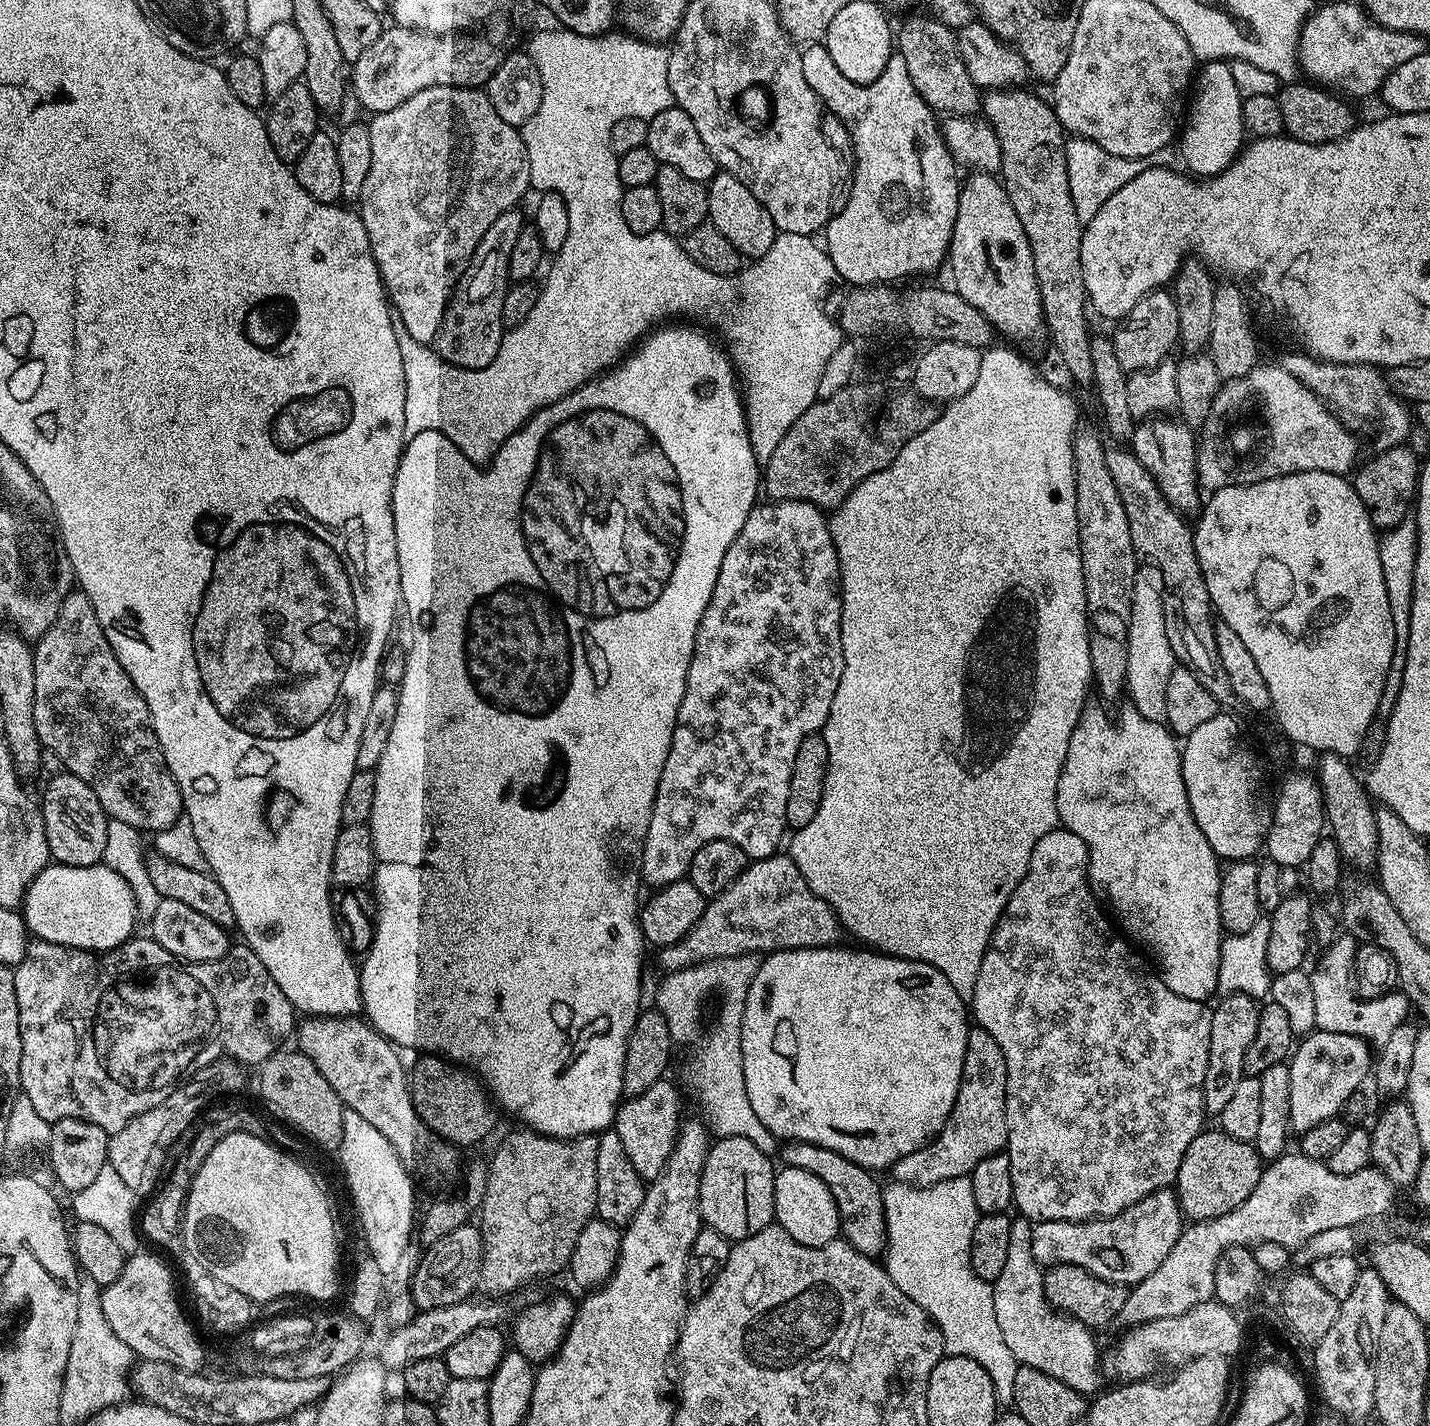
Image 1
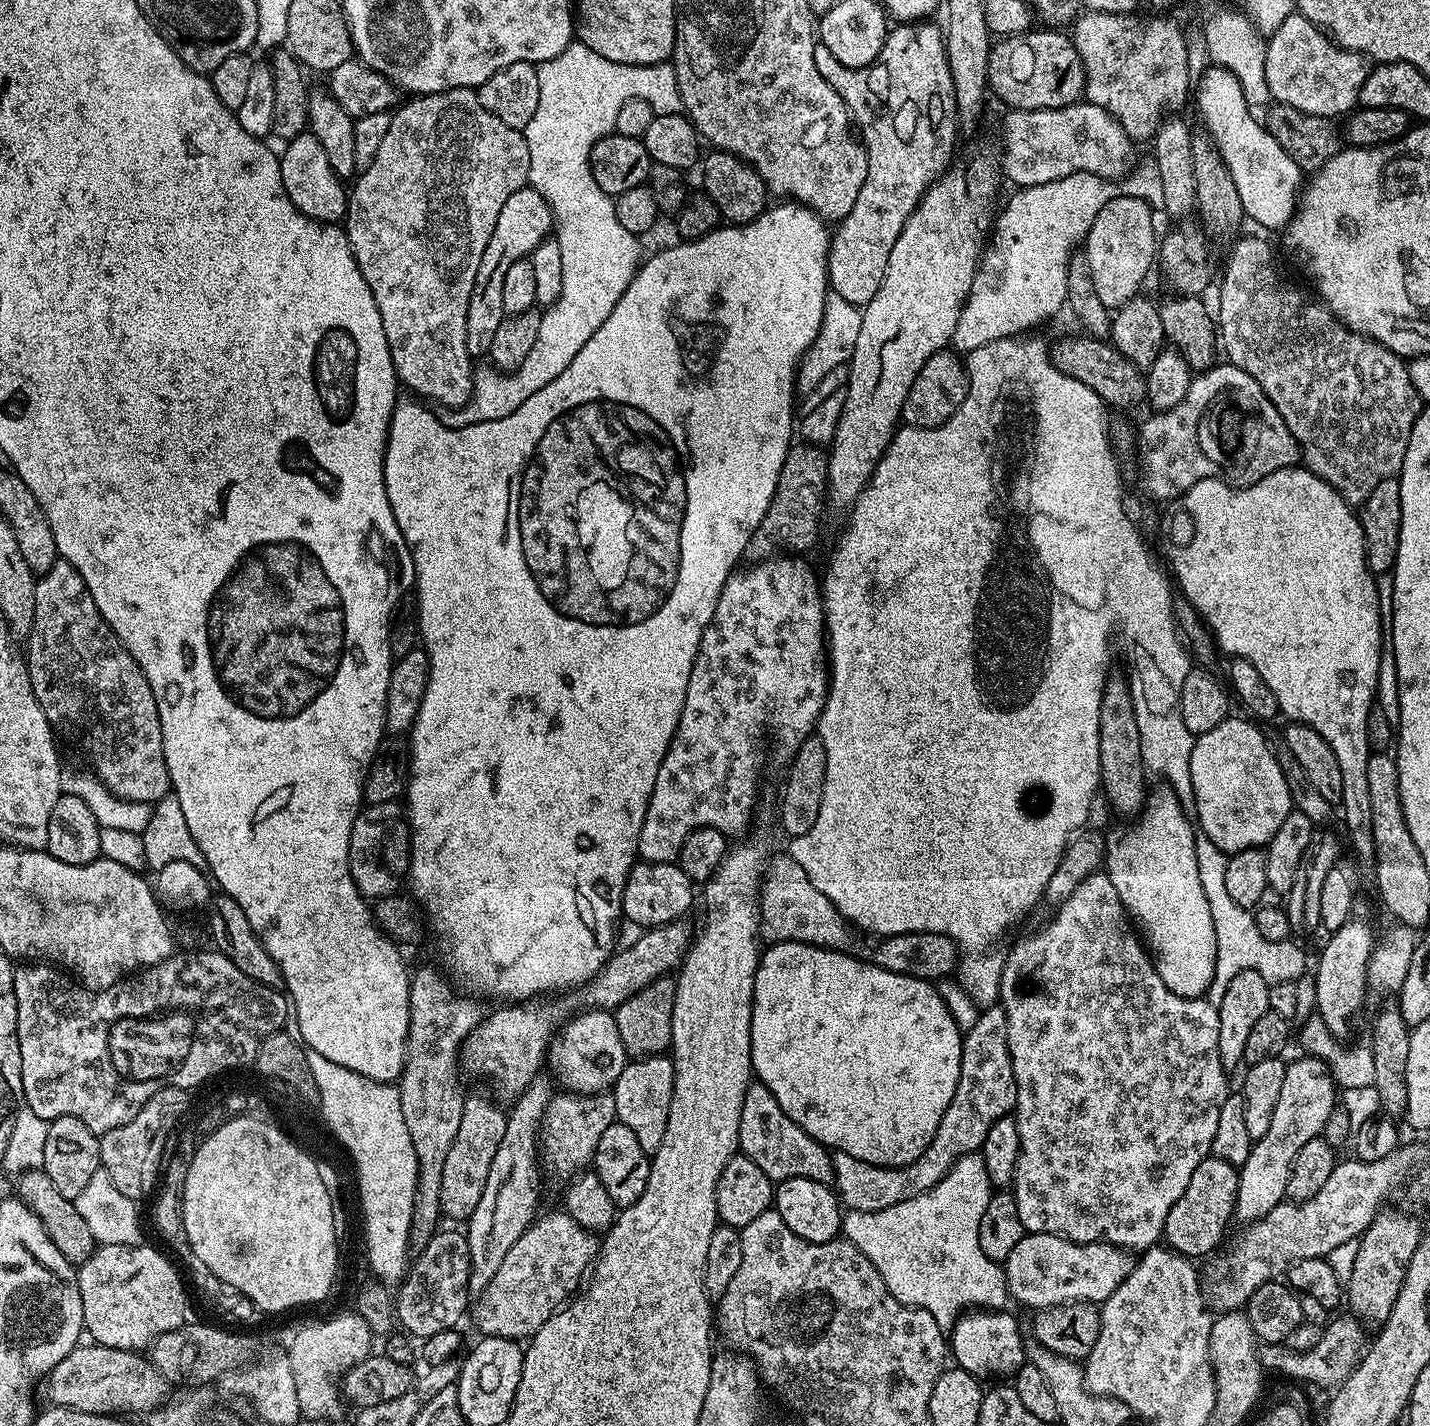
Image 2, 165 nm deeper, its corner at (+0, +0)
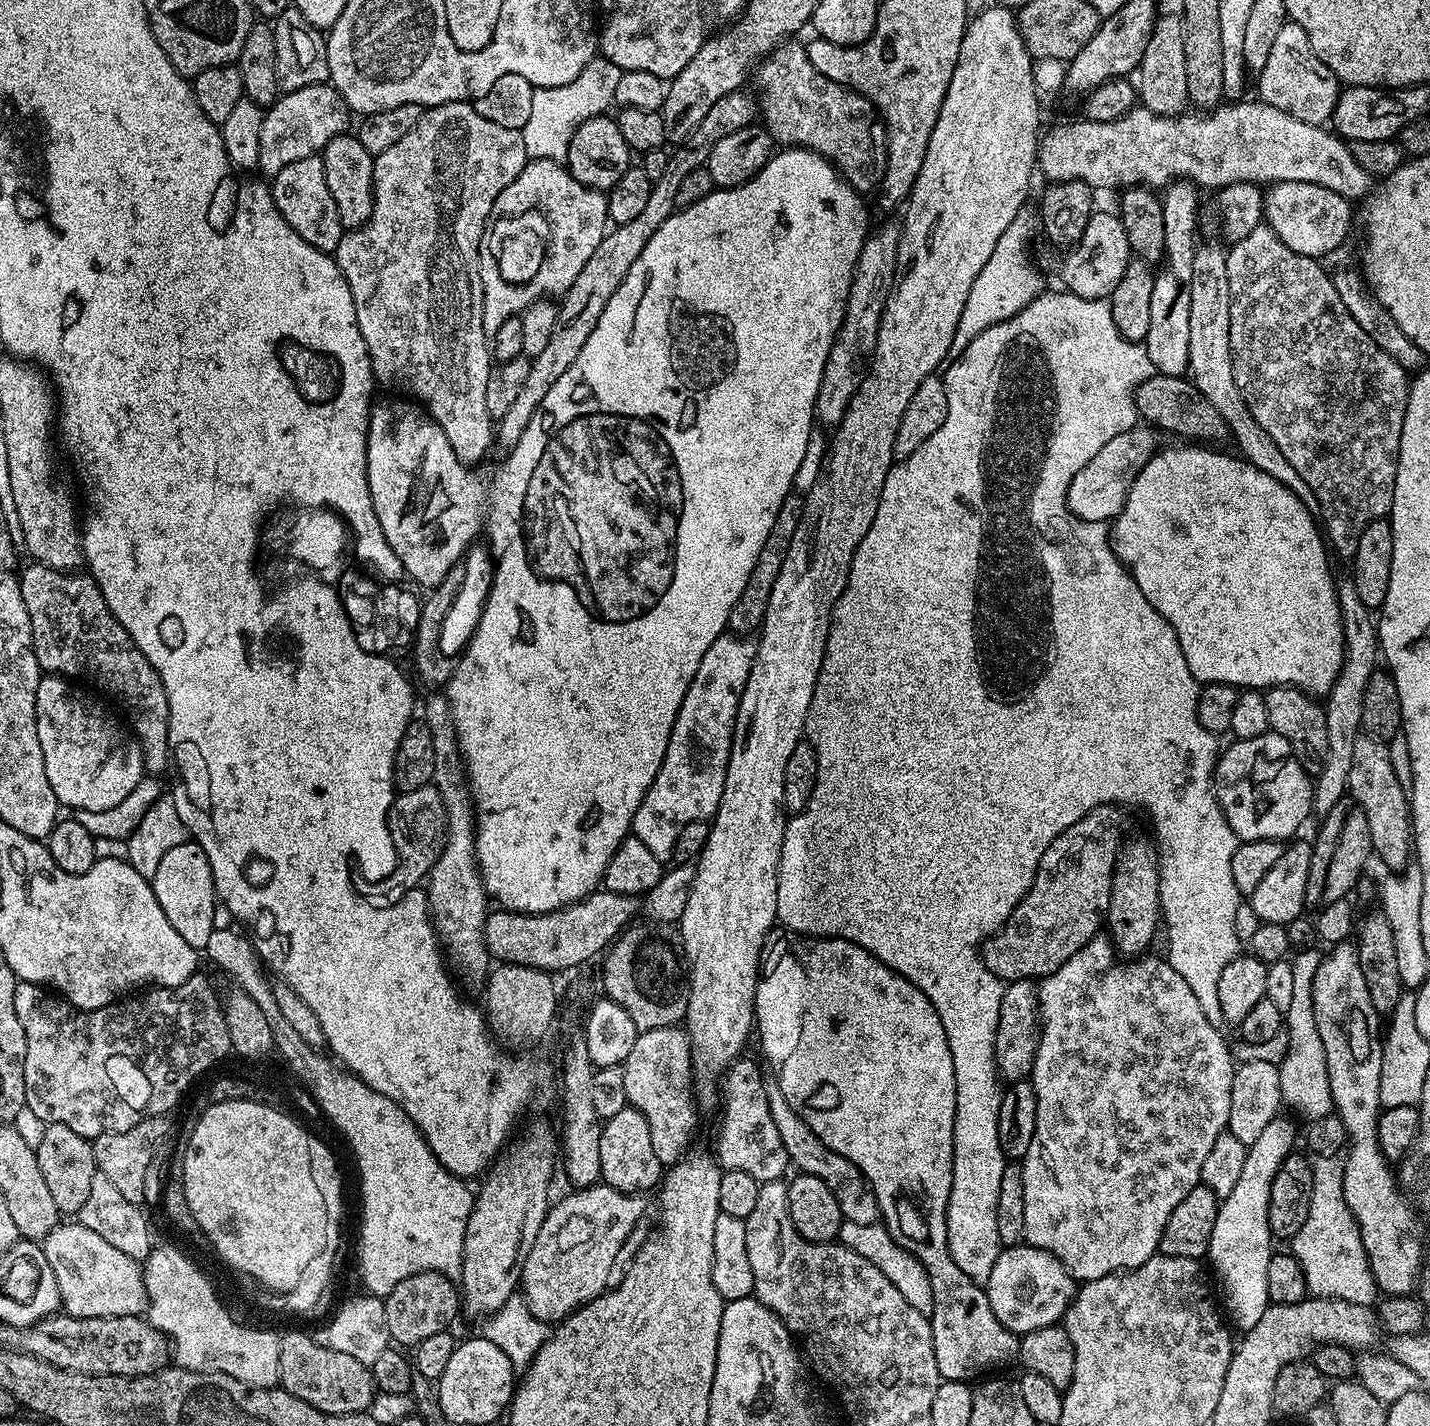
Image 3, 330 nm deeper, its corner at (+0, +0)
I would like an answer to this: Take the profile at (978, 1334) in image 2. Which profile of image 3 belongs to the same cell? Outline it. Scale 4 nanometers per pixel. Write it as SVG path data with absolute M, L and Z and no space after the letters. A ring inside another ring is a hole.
M785 931L776 941L773 939L767 945L762 956L762 967L758 972L756 982L756 1014L754 1028L760 1032L760 1046L764 1056L772 1067L771 1075L778 1082L786 1102L794 1106L794 1110L818 1134L820 1141L834 1154L842 1154L842 1158L850 1158L854 1166L867 1180L869 1188L876 1196L880 1207L882 1223L889 1234L896 1239L897 1248L906 1250L926 1270L930 1278L932 1291L932 1337L934 1338L934 1362L938 1362L941 1381L963 1380L976 1382L987 1377L995 1368L1004 1368L1007 1364L1016 1364L1020 1358L1020 1336L1006 1330L1002 1322L990 1310L990 1298L981 1285L975 1284L968 1275L952 1261L948 1249L948 1203L950 1202L950 1186L952 1185L952 1171L954 1170L954 1114L956 1113L956 1071L954 1058L950 1058L950 1046L946 1042L946 1030L942 1030L942 1018L938 1018L938 1010L926 998L924 991L914 986L894 970L887 968L878 958L874 958L862 946L849 940L840 940L836 936L817 938L814 936L801 936L799 932Z

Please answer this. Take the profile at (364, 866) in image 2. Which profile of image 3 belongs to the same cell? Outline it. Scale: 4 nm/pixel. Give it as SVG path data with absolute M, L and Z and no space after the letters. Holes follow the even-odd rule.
M431 783L418 786L418 790L400 792L393 799L388 811L388 829L394 842L397 866L390 874L400 890L412 890L416 883L423 881L431 872L434 862L444 849L444 838L448 830L448 811L440 797L440 789Z

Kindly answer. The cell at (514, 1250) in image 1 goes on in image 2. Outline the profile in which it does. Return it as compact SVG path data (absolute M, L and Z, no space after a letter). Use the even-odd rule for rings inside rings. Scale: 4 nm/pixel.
M608 1090L583 1094L567 1091L563 1095L553 1095L544 1111L538 1133L538 1152L547 1171L549 1168L556 1176L571 1178L578 1170L587 1169L591 1165L598 1138L602 1138L606 1126L617 1123L616 1107L612 1093Z

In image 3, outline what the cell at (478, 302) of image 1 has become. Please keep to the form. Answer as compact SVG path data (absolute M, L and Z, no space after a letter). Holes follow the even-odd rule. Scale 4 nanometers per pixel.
M529 160L528 165L498 194L494 206L490 210L488 227L484 229L484 236L480 240L480 273L482 274L482 330L489 338L494 338L498 334L498 329L502 327L502 322L511 316L520 316L531 306L533 302L541 298L560 298L563 297L564 291L578 278L578 273L582 271L582 266L586 266L590 254L598 250L598 242L602 242L605 232L609 231L610 221L608 219L608 197L601 189L587 188L578 182L563 163L555 160Z

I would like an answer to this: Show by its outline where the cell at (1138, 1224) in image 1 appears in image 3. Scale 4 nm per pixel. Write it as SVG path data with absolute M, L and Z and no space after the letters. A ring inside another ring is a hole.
M1026 1242L1005 1247L990 1270L986 1285L990 1310L1006 1330L1017 1334L1042 1330L1051 1324L1060 1324L1078 1291L1078 1282L1050 1254L1041 1248L1032 1248Z

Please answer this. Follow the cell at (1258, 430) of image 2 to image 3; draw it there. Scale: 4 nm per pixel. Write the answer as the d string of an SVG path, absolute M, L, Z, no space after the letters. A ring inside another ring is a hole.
M1137 426L1131 428L1129 432L1118 434L1118 438L1110 438L1110 442L1106 442L1106 446L1102 446L1102 450L1098 450L1098 454L1094 454L1094 458L1090 458L1090 462L1086 462L1086 466L1070 482L1068 509L1072 514L1078 519L1088 522L1108 522L1119 516L1120 511L1124 509L1126 498L1130 494L1130 486L1138 478L1142 466L1146 466L1146 462L1150 462L1150 458L1158 451L1155 435L1157 436L1157 433L1151 427Z

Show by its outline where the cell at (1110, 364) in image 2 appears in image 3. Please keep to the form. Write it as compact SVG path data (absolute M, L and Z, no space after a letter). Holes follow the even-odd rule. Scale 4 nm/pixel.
M1154 374L1136 387L1134 395L1139 419L1161 433L1164 431L1173 432L1176 436L1194 436L1198 442L1229 439L1226 419L1222 418L1214 406L1196 389L1191 379L1184 376Z

